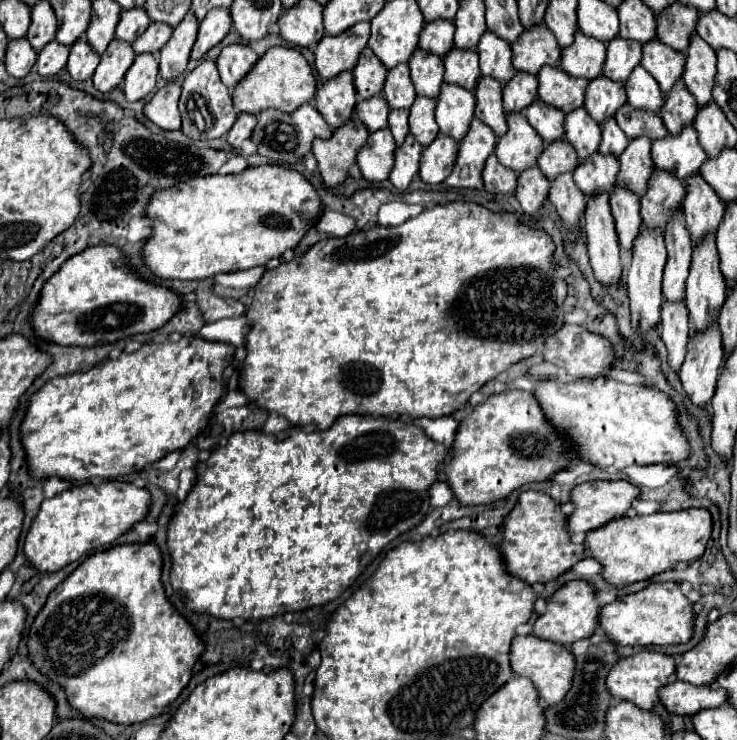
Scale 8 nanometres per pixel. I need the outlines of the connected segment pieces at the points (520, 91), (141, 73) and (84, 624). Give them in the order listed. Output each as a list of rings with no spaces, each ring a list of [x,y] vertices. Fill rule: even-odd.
[[[517,71],[513,79],[503,87],[505,111],[523,111],[537,97],[537,77],[525,71]]]
[[[151,53],[137,55],[135,63],[129,67],[129,71],[125,75],[123,91],[125,91],[127,99],[139,101],[147,93],[151,93],[155,89],[157,73],[159,73],[159,63],[157,63],[155,55],[151,55]]]
[[[127,543],[127,545],[113,545],[107,551],[99,551],[89,555],[47,599],[45,607],[41,609],[41,613],[37,615],[37,621],[31,627],[29,633],[29,655],[31,661],[41,669],[41,673],[45,673],[49,679],[57,681],[59,685],[63,685],[67,689],[69,695],[69,703],[73,709],[81,711],[83,717],[99,717],[99,719],[107,719],[113,723],[141,723],[147,721],[151,717],[157,717],[163,713],[163,709],[173,703],[181,691],[187,687],[187,683],[193,677],[193,665],[201,659],[201,653],[205,651],[205,643],[201,641],[201,637],[197,635],[195,627],[177,613],[177,609],[173,607],[173,603],[169,601],[169,597],[165,595],[163,583],[161,583],[161,567],[163,567],[163,557],[159,547],[155,547],[153,543]]]

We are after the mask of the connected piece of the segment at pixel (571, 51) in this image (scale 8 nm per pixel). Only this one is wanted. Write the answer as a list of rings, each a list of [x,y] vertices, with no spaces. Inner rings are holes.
[[[579,29],[575,31],[573,43],[561,51],[561,67],[575,77],[595,79],[597,75],[601,75],[603,61],[605,45],[593,37],[583,35]]]

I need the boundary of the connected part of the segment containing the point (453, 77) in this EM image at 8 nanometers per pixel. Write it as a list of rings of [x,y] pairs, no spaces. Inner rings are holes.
[[[451,47],[451,51],[443,55],[443,65],[445,65],[445,81],[447,83],[461,85],[469,91],[475,89],[477,79],[481,77],[477,51]]]

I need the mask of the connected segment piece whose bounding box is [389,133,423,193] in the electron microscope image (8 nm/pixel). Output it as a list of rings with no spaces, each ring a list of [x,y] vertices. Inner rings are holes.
[[[409,133],[401,147],[395,149],[395,163],[393,171],[389,173],[389,181],[395,185],[397,191],[405,191],[413,179],[413,175],[419,171],[419,159],[421,159],[423,145]]]

